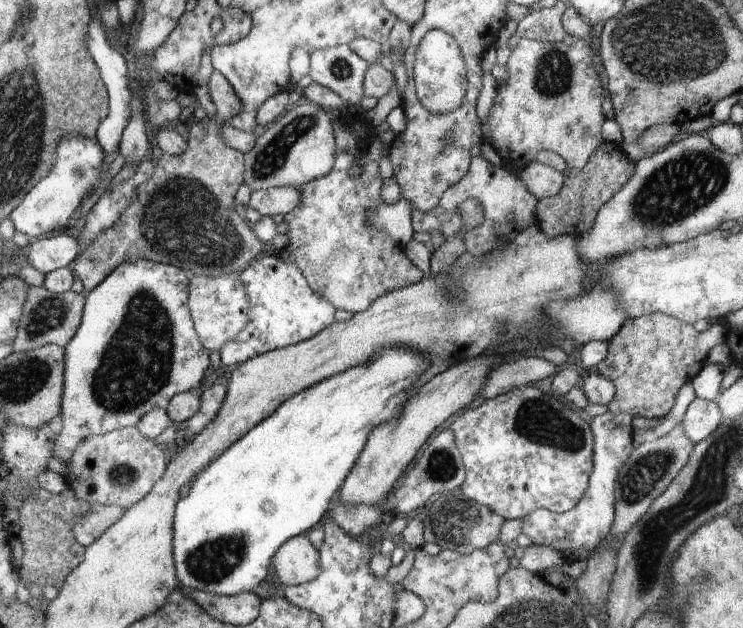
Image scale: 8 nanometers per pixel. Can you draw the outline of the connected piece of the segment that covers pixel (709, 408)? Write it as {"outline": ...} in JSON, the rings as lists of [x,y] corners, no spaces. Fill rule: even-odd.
{"outline":[[[694,398],[684,414],[681,426],[686,438],[692,442],[693,446],[696,446],[715,432],[723,420],[720,408],[715,402]]]}

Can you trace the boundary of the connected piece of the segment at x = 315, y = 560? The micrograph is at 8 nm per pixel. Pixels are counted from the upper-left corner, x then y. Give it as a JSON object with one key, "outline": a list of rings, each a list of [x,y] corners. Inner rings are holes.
{"outline":[[[307,534],[298,535],[278,548],[272,559],[272,568],[286,586],[308,584],[320,574],[320,552]]]}

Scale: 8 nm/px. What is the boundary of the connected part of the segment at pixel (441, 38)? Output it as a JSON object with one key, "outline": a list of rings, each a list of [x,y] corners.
{"outline":[[[442,30],[427,33],[419,44],[413,65],[415,90],[418,100],[434,114],[448,114],[462,104],[466,94],[466,68],[460,48],[452,36]]]}

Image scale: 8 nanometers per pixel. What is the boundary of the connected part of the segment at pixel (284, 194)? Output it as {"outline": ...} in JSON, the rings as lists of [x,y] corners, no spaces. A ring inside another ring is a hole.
{"outline":[[[284,186],[260,192],[254,191],[248,205],[256,212],[260,212],[261,216],[285,216],[300,206],[300,192],[298,187]]]}

